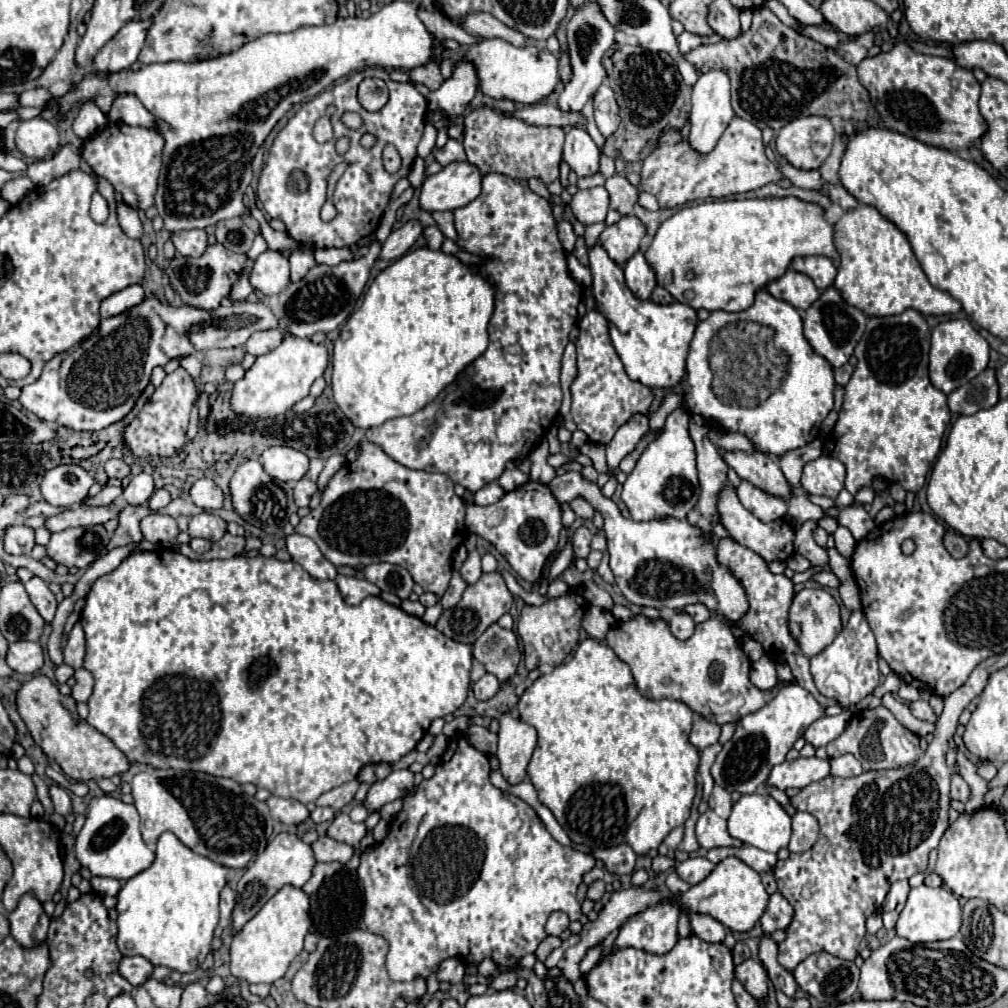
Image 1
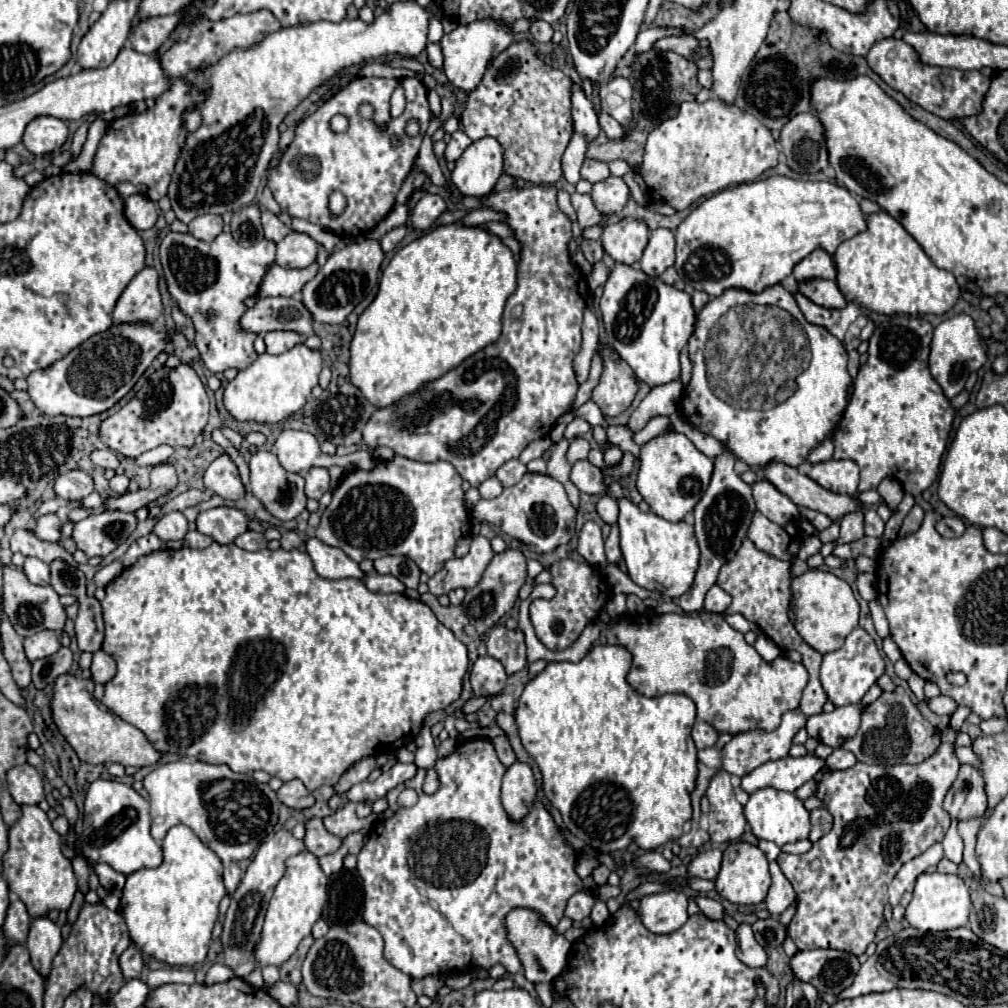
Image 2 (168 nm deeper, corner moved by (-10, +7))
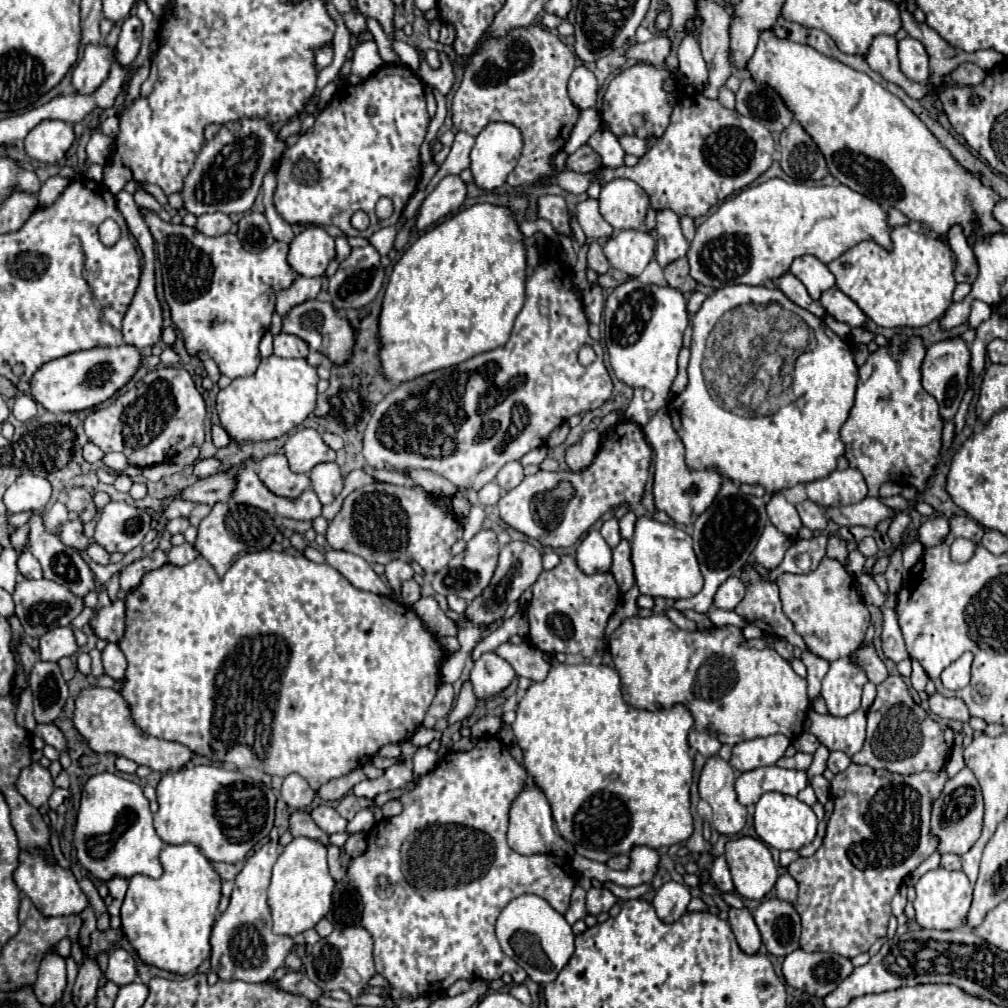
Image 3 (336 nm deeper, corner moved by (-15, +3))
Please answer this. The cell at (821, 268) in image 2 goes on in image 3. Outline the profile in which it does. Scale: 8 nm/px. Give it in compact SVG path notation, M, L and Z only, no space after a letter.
M800 256L790 264L790 274L794 274L808 290L808 294L818 300L824 290L834 286L834 278L826 264L814 256Z

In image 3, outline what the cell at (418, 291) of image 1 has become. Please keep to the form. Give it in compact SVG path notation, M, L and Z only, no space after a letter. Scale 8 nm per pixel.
M480 202L474 204L458 214L454 214L452 218L440 222L436 228L432 228L430 232L422 234L406 252L404 256L396 262L392 276L388 280L386 286L386 294L384 294L384 302L382 302L382 312L380 312L380 338L382 338L382 352L380 352L380 360L382 360L382 370L386 374L386 378L394 380L394 382L406 382L408 378L416 378L420 374L428 374L432 370L440 370L440 368L448 368L448 366L456 366L476 354L494 350L504 346L504 342L508 342L514 320L518 316L518 312L522 310L524 304L524 284L526 284L526 246L524 246L524 236L520 232L520 226L514 218L514 212L508 206L496 206L496 204L488 204L488 202Z

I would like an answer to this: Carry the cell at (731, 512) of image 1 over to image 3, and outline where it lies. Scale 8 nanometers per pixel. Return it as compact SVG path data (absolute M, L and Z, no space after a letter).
M768 524L764 528L764 532L762 532L752 556L754 556L756 564L764 566L766 570L772 570L782 562L784 552L790 548L790 544L792 544L792 540L788 536L778 532L776 526Z

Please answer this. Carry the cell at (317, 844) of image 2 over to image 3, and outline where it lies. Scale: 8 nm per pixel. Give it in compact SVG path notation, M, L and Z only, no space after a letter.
M298 810L298 812L292 812L290 818L290 832L292 836L308 836L308 838L320 838L320 842L324 842L328 846L328 834L324 834L316 822L312 822L310 814L304 812L304 810Z

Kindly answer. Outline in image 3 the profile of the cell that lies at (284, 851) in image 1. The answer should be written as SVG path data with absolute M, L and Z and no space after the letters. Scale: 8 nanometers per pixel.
M269 841L246 860L244 868L234 880L234 890L226 912L222 912L212 926L210 970L216 972L220 980L266 982L280 966L284 966L288 952L294 948L294 940L290 936L276 936L272 932L270 908L266 902L272 866L280 856L280 850L282 846L278 842Z

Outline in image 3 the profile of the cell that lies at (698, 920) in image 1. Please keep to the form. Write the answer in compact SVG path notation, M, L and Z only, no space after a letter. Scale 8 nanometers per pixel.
M718 856L710 868L710 874L712 874L712 882L714 886L720 890L720 892L734 892L734 884L732 884L732 876L730 876L730 870L728 870L728 864L726 864L726 858L724 856Z

